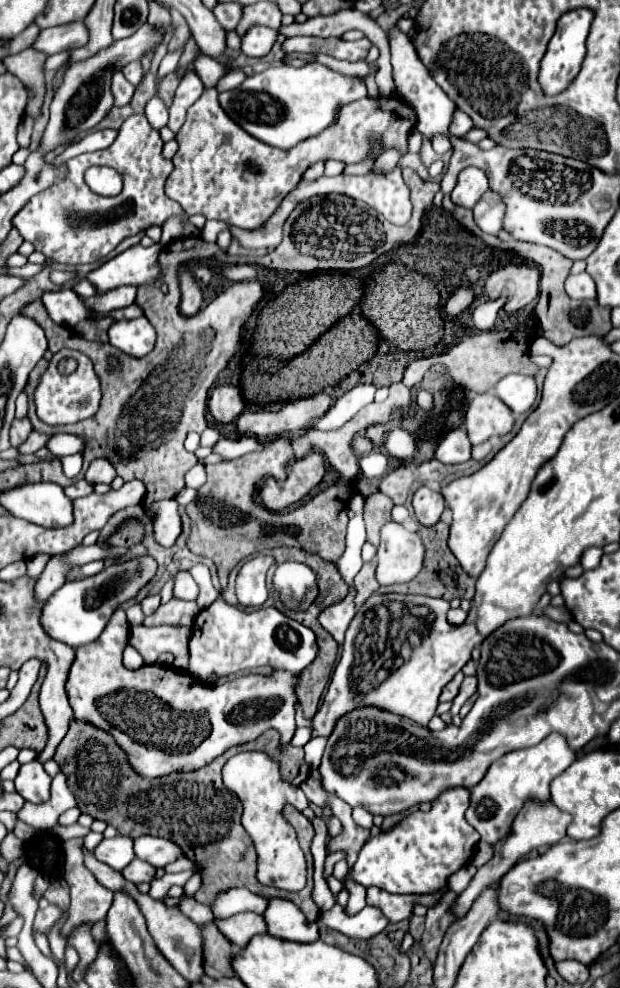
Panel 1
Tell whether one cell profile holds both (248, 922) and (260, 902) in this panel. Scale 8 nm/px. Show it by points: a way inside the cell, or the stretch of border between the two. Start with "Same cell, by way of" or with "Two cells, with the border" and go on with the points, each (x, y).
Two cells, with the border (215, 918), (228, 919), (233, 915), (237, 915), (237, 913), (244, 912), (258, 913), (259, 915), (263, 916)

